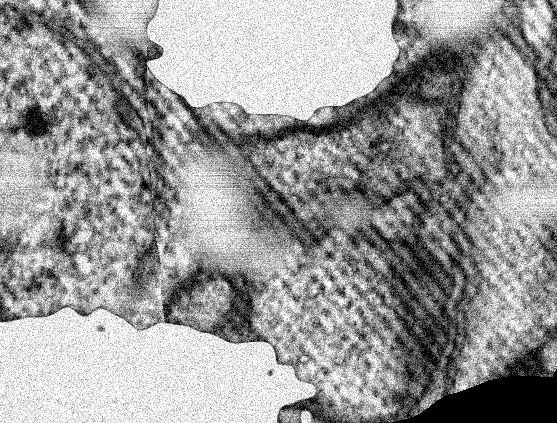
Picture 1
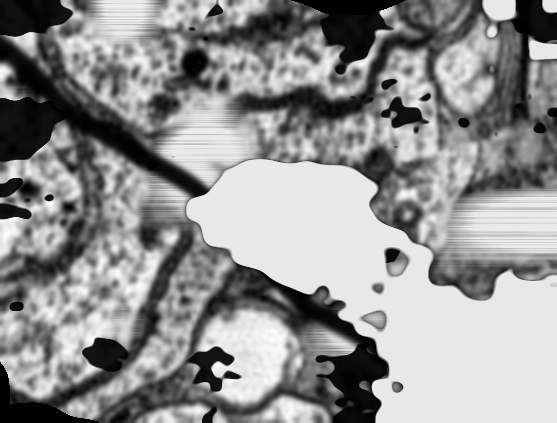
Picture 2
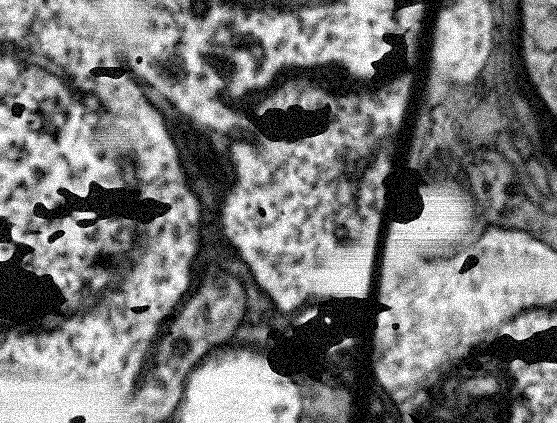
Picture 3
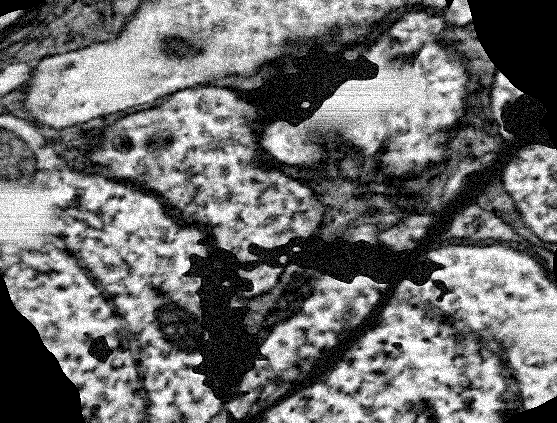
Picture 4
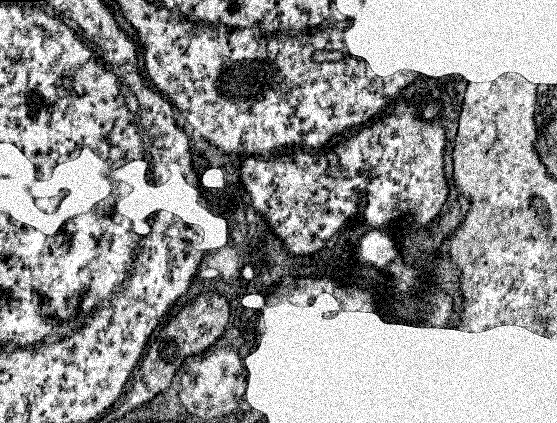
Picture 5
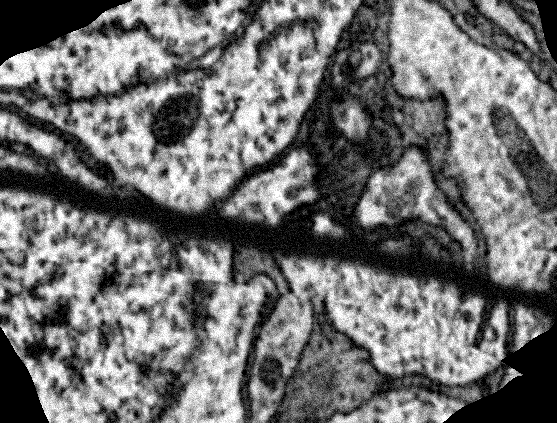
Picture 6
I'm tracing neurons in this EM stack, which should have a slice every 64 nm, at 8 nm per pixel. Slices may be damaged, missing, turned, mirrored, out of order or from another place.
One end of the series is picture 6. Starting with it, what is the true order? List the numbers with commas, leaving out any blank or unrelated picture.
6, 1, 5, 4, 3, 2

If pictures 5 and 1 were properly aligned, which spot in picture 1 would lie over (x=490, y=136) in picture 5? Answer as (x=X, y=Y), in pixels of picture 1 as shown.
(x=491, y=114)

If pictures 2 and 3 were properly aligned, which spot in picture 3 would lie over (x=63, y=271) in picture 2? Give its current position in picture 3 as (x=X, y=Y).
(x=90, y=300)

